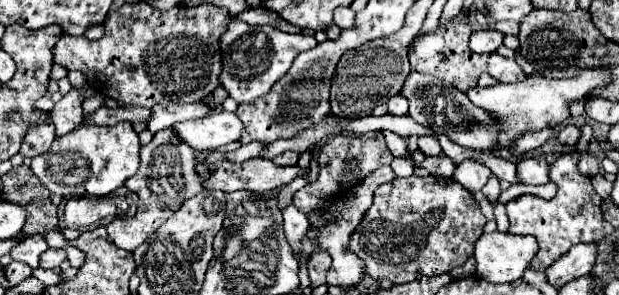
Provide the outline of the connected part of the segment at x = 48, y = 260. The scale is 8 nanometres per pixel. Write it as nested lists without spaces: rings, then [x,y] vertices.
[[[48,248],[40,256],[40,268],[60,268],[62,262],[66,262],[66,252],[58,248]]]

